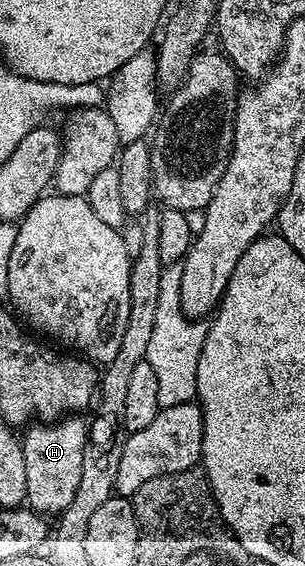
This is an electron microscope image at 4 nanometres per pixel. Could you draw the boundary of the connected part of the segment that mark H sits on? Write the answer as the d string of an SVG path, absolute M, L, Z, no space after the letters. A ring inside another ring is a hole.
M67 415L62 419L54 423L35 423L26 430L27 433L22 434L21 442L25 457L25 468L26 468L26 486L28 487L26 504L30 508L34 509L36 513L40 515L48 515L47 513L52 513L52 515L58 515L65 511L65 507L69 507L69 503L73 503L73 495L77 495L77 483L81 483L81 459L83 458L83 452L85 451L85 443L87 442L87 427L88 422L86 420L82 421L82 416L79 415Z

